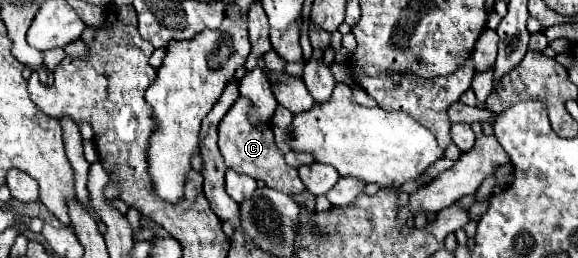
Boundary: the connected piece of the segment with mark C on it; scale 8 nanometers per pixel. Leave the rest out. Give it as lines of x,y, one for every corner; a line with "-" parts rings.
240,96
220,122
218,146
220,146
220,152
224,156
226,166
236,170
236,172
248,174
256,180
262,180
268,188
280,190
284,194
306,192
306,186
298,176
298,168
288,166
284,160
284,152
274,144
272,128
264,126
264,124
258,124
258,126
250,124
248,112
250,112
250,100
246,96

